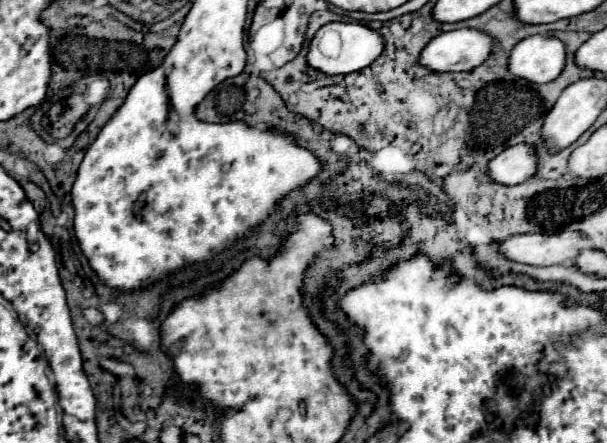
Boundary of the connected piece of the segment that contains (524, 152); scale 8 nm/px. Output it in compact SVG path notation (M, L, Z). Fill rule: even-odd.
M512 146L502 150L488 162L488 178L500 186L516 186L536 172L534 152L528 146Z

